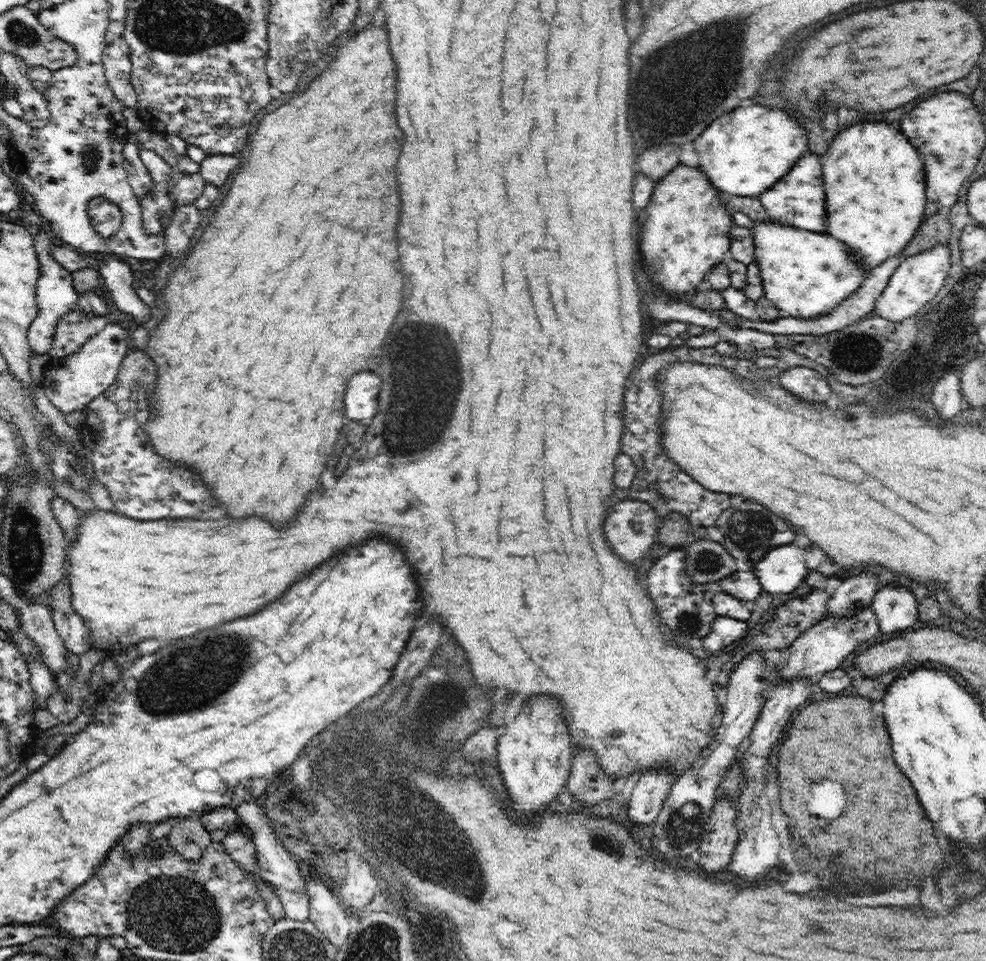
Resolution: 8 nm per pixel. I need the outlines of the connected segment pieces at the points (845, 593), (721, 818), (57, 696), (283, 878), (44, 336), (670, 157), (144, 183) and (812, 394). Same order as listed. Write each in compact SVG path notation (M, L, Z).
M866 572L852 578L841 577L840 586L830 595L827 602L827 614L836 616L854 614L856 609L871 604L880 585L874 576Z
M724 795L716 796L715 805L704 826L706 834L702 836L700 844L700 866L708 872L720 872L728 866L730 858L736 849L739 840L739 831L737 830L736 818L738 817L739 807L736 807L732 801L726 799Z
M95 647L89 652L84 652L80 655L79 667L72 684L65 691L58 688L55 693L47 696L46 709L54 718L58 718L61 724L70 723L80 714L86 696L92 693L88 688L92 669L104 658L106 658L105 652Z
M244 800L236 806L235 811L241 820L240 827L244 828L253 839L262 882L270 885L276 892L278 899L282 902L285 917L298 921L309 920L309 899L306 896L301 864L288 853L288 850L285 850L279 836L270 826L270 820L266 818L263 806L257 800Z
M36 236L34 246L36 247L37 259L40 263L40 276L37 280L35 294L39 313L29 326L27 339L29 340L31 351L36 355L40 355L47 354L52 350L52 333L56 323L62 318L62 315L78 307L77 302L80 294L74 290L71 272L62 268L50 254L50 240L44 238L44 236Z
M670 144L646 148L637 154L636 167L656 183L679 164L680 147Z
M135 143L126 144L123 148L123 167L128 175L128 182L134 191L134 196L140 200L145 194L152 190L152 179L147 166L140 158L139 145Z
M796 366L780 374L780 384L790 390L794 396L808 402L826 402L830 396L830 386L822 374L816 370Z

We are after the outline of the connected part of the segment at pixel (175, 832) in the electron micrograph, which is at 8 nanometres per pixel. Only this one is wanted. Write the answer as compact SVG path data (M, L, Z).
M197 815L182 818L174 823L167 838L170 847L176 853L194 862L199 862L204 857L204 852L212 844L211 834L204 829Z

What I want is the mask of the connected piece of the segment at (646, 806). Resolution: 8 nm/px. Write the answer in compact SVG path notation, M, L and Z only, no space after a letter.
M646 770L632 792L632 800L628 804L628 818L636 824L652 824L664 806L668 788L672 788L676 781L676 776L668 770Z

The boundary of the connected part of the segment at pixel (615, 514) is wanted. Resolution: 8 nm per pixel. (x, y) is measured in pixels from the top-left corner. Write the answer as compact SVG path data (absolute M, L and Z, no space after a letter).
M625 499L614 501L610 506L604 532L606 540L614 548L614 552L620 556L624 562L629 562L635 567L636 563L644 558L646 552L650 550L657 536L660 516L646 501Z

